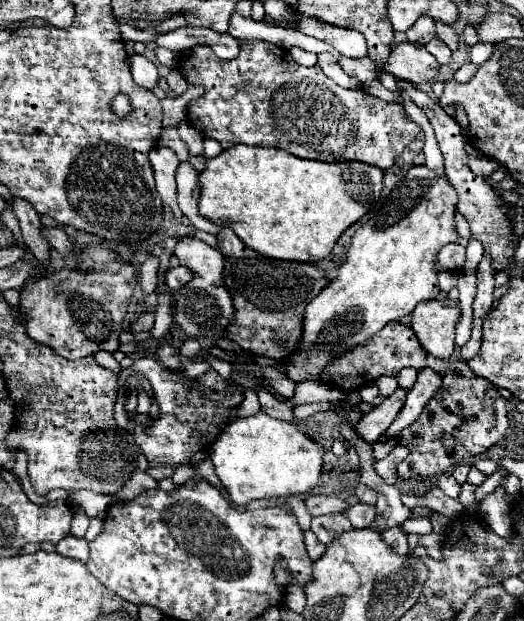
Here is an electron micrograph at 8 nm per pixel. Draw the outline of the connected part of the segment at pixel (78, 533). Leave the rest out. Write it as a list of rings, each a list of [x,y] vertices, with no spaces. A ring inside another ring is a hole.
[[[75,513],[73,523],[71,523],[71,533],[75,537],[83,537],[85,531],[87,531],[87,527],[89,527],[89,517],[83,515],[83,513]]]

